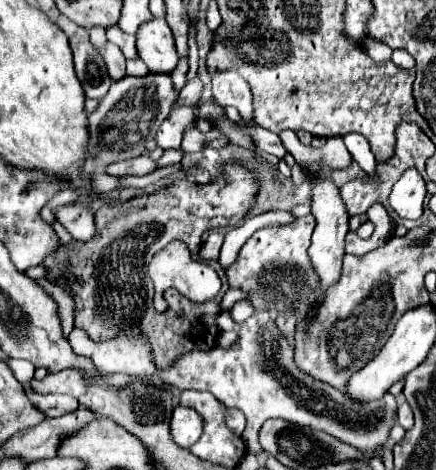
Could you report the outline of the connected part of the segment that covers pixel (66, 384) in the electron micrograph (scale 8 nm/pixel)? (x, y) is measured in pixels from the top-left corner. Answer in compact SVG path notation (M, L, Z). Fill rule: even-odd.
M62 369L58 373L48 373L42 381L32 379L30 383L32 383L34 393L40 393L40 395L66 393L66 395L72 395L78 399L80 395L86 393L88 383L92 383L92 381L86 381L82 371L78 371L78 369Z

